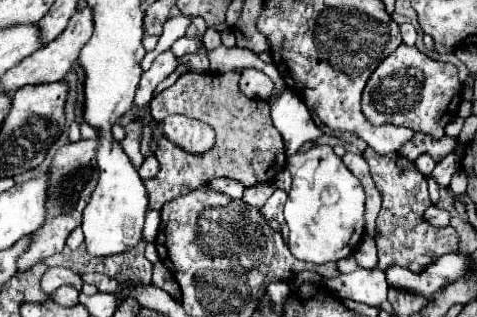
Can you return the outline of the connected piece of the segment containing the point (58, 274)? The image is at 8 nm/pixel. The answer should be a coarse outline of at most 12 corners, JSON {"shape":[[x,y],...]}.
{"shape":[[50,267],[42,289],[52,295],[58,287],[82,289],[82,279],[72,269]]}

